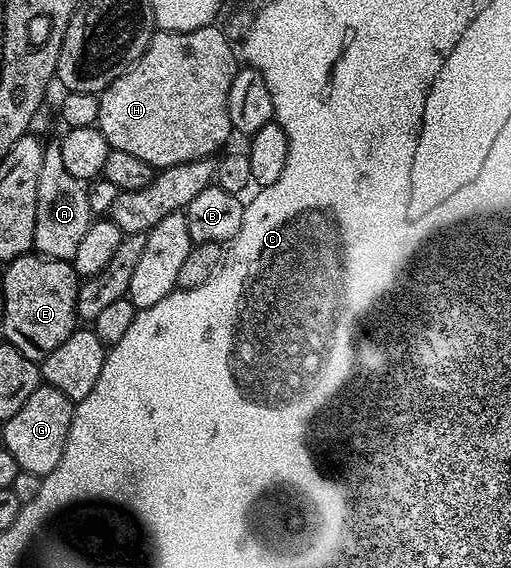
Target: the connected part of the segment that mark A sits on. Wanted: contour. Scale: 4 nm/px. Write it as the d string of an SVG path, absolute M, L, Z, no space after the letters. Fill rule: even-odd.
M48 141L44 145L41 172L38 175L37 214L32 247L38 253L55 260L72 261L78 243L85 236L92 219L86 185L66 170L58 141Z

